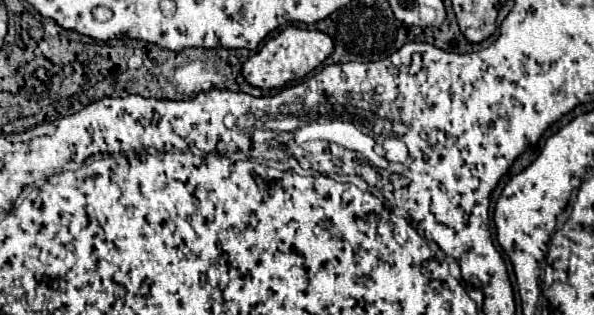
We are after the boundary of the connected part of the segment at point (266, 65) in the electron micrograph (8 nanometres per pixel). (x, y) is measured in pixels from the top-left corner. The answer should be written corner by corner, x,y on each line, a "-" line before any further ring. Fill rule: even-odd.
289,25
277,37
267,41
257,55
249,57
243,63
241,71
251,85
261,89
275,89
275,87
287,85
289,81
303,79
307,73
319,67
331,53
333,53
333,41
329,35
317,29
301,29
301,27

